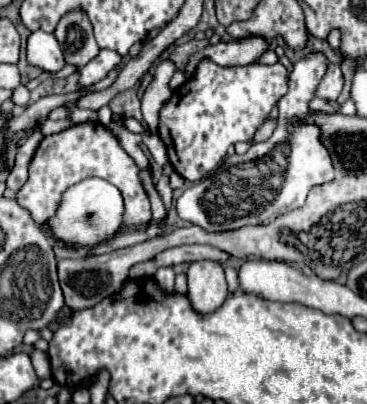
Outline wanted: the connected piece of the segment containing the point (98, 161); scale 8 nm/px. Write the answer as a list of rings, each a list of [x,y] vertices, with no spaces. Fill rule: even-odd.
[[[81,123],[73,125],[71,129],[43,137],[39,143],[31,163],[29,163],[29,179],[19,189],[17,201],[23,209],[27,209],[37,225],[45,225],[53,213],[57,213],[57,205],[61,203],[61,197],[65,189],[77,185],[79,181],[87,177],[99,177],[115,187],[119,187],[123,201],[125,201],[125,213],[121,227],[145,227],[151,221],[151,201],[147,191],[143,189],[141,181],[141,169],[137,163],[123,151],[119,141],[113,137],[111,131],[107,131],[101,123]]]

